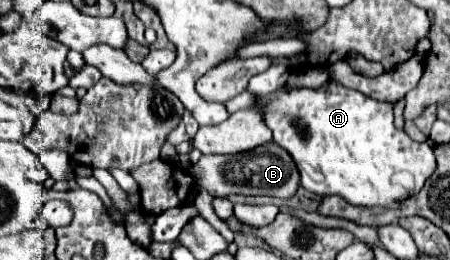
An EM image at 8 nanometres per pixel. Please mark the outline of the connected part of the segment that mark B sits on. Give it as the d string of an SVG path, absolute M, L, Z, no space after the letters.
M275 141L263 143L251 151L235 155L203 155L197 165L189 169L195 183L205 187L213 197L225 195L271 195L289 199L299 189L299 169L293 157Z

